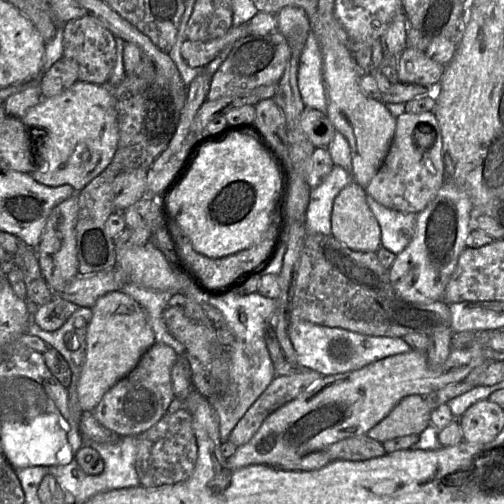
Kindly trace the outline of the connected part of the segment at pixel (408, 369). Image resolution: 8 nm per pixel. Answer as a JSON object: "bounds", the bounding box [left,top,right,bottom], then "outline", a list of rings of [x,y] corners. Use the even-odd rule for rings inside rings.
{"bounds":[225,345,488,470],"outline":[[[471,345],[464,349],[451,349],[438,370],[429,368],[425,353],[410,350],[358,370],[323,376],[313,387],[270,414],[254,436],[225,459],[225,466],[230,470],[256,464],[279,466],[324,450],[344,438],[365,435],[403,398],[415,394],[426,397],[436,389],[466,378],[475,367],[488,361],[484,348],[483,345]]]}

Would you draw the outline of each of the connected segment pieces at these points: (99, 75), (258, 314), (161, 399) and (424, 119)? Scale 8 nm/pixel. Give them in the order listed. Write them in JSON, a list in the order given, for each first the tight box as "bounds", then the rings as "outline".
[{"bounds":[62,16,116,85],"outline":[[[91,16],[71,20],[62,26],[63,58],[78,64],[78,81],[106,85],[116,62],[116,37],[98,20]]]},{"bounds":[205,291,279,444],"outline":[[[258,291],[254,292],[254,293],[251,293],[251,294],[247,294],[247,295],[241,295],[238,292],[232,292],[232,293],[229,293],[227,295],[224,295],[224,296],[221,296],[221,297],[217,297],[217,298],[207,298],[206,296],[205,296],[205,298],[208,300],[208,302],[211,305],[216,307],[222,313],[222,315],[223,315],[223,317],[225,319],[227,327],[233,332],[233,334],[235,336],[235,342],[234,342],[233,346],[232,346],[232,368],[231,368],[231,372],[230,372],[230,383],[229,383],[229,386],[225,390],[224,394],[210,396],[210,397],[221,397],[218,402],[214,401],[213,398],[207,398],[209,400],[209,402],[216,409],[217,417],[218,417],[218,422],[219,422],[219,434],[220,434],[220,439],[221,439],[221,444],[222,444],[222,442],[228,441],[228,438],[229,438],[232,430],[236,426],[236,424],[244,416],[244,414],[251,407],[251,405],[258,399],[258,397],[265,391],[265,389],[269,386],[269,384],[271,383],[271,381],[275,377],[275,374],[274,374],[274,364],[273,364],[273,362],[271,360],[269,351],[268,351],[268,349],[266,347],[264,331],[265,331],[265,327],[266,327],[267,323],[272,318],[274,318],[274,316],[277,315],[277,313],[279,312],[279,301],[277,299],[271,299],[271,298],[264,297]]]},{"bounds":[93,342,179,437],"outline":[[[158,342],[152,345],[136,367],[103,395],[93,411],[97,421],[120,437],[138,437],[158,423],[175,400],[171,372],[178,360],[179,355],[170,346]]]},{"bounds":[365,111,444,214],"outline":[[[434,111],[399,115],[388,154],[365,188],[366,193],[387,208],[418,214],[435,198],[444,182],[443,139]]]}]

